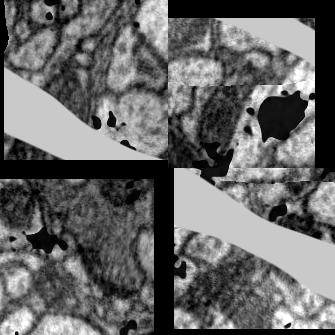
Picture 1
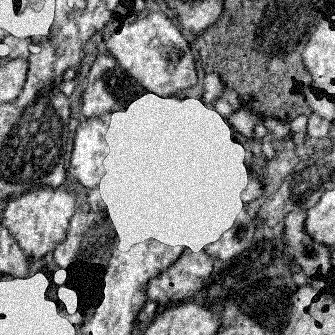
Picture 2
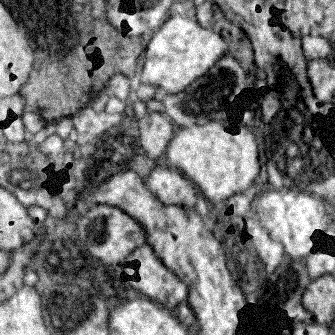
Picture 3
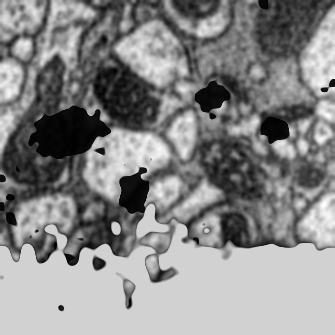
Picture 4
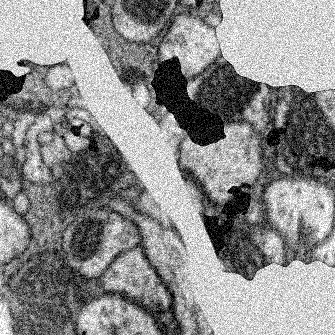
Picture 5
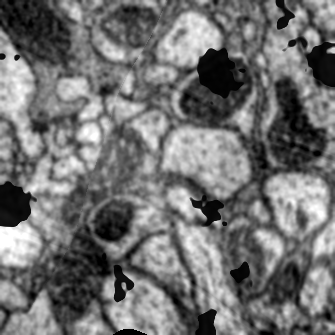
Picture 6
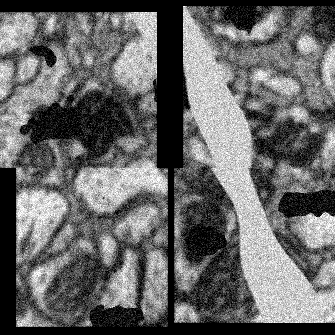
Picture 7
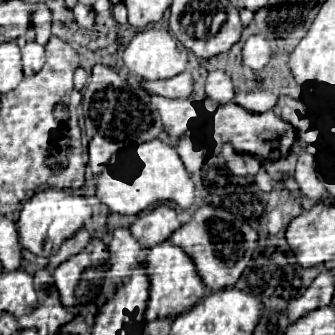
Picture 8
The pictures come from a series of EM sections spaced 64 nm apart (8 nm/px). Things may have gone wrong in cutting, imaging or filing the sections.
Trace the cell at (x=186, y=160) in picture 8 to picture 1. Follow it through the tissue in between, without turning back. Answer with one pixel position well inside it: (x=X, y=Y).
(x=17, y=279)

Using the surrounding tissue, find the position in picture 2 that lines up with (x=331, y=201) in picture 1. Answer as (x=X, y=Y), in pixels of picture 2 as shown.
(x=334, y=214)

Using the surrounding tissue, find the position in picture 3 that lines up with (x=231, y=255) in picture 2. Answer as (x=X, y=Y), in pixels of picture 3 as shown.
(x=103, y=255)

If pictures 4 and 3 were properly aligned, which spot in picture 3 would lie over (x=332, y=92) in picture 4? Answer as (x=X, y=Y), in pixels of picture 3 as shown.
(x=2, y=92)

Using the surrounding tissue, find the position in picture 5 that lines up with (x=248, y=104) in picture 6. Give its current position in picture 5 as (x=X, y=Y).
(x=261, y=106)

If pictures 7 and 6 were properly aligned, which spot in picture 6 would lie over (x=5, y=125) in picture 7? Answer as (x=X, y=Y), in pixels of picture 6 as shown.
(x=315, y=105)

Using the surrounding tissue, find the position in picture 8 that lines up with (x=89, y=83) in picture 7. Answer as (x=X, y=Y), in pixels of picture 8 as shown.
(x=100, y=68)

